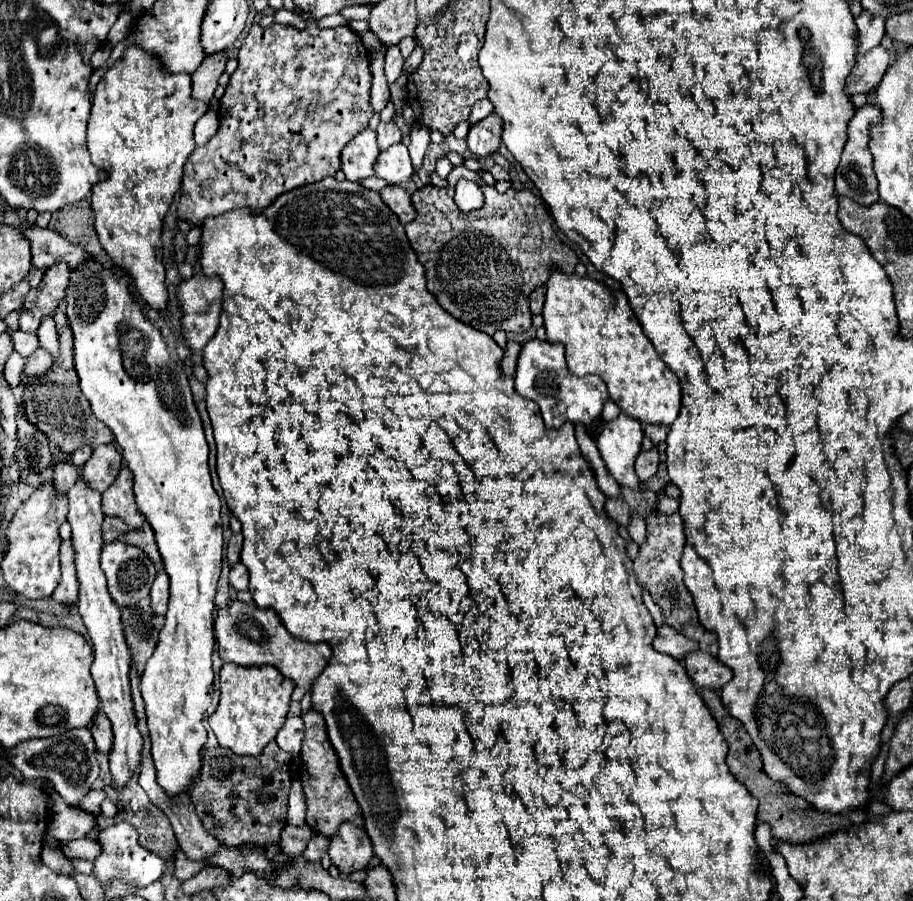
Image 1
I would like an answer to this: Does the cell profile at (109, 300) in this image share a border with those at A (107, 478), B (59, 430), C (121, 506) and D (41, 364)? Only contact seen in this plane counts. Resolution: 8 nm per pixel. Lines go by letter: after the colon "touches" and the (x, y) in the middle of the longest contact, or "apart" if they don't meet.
A: touches (120, 452)
B: touches (79, 382)
C: touches (134, 493)
D: apart

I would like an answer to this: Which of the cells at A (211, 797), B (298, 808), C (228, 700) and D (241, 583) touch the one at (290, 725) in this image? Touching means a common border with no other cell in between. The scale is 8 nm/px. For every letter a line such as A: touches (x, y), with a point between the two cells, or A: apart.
A: touches (284, 750)
B: apart
C: touches (280, 727)
D: apart

